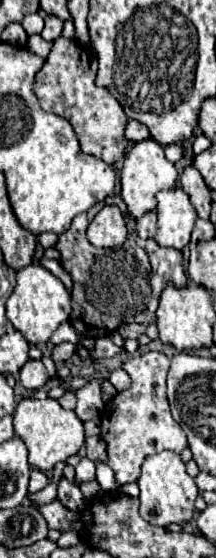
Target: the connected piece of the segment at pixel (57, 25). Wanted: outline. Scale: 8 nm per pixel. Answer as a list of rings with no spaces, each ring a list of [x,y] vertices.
[[[45,16],[45,28],[41,32],[41,36],[45,40],[57,40],[61,36],[63,30],[63,20],[57,16]]]

